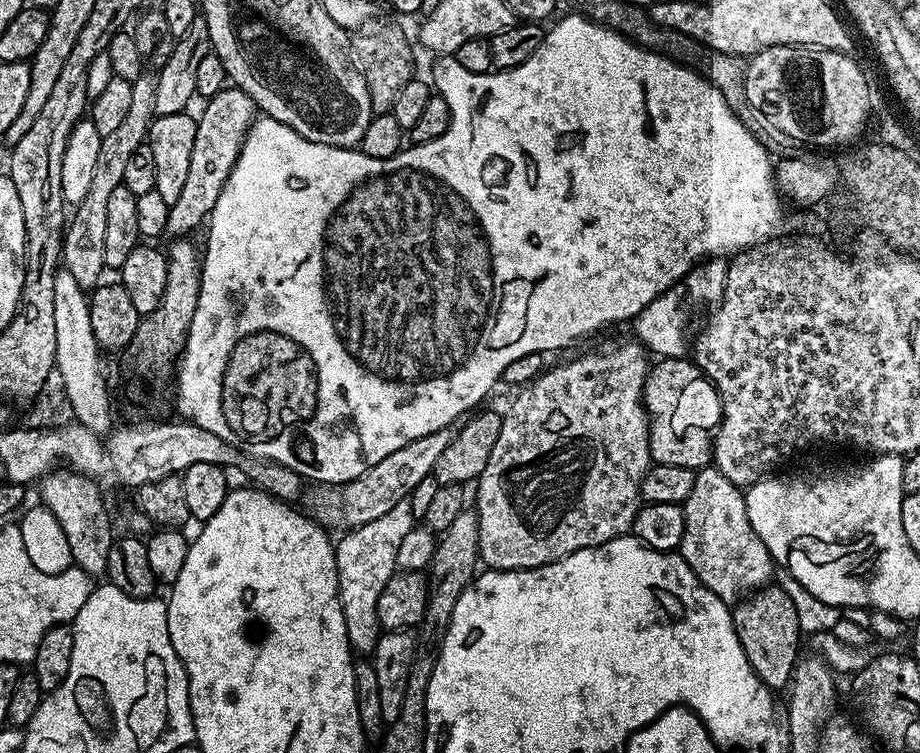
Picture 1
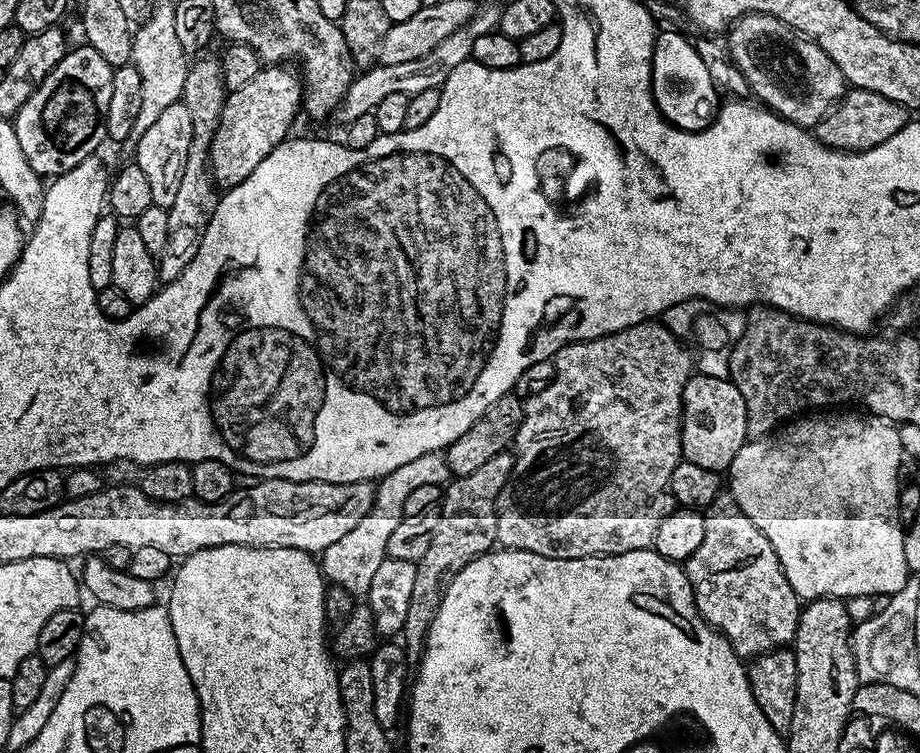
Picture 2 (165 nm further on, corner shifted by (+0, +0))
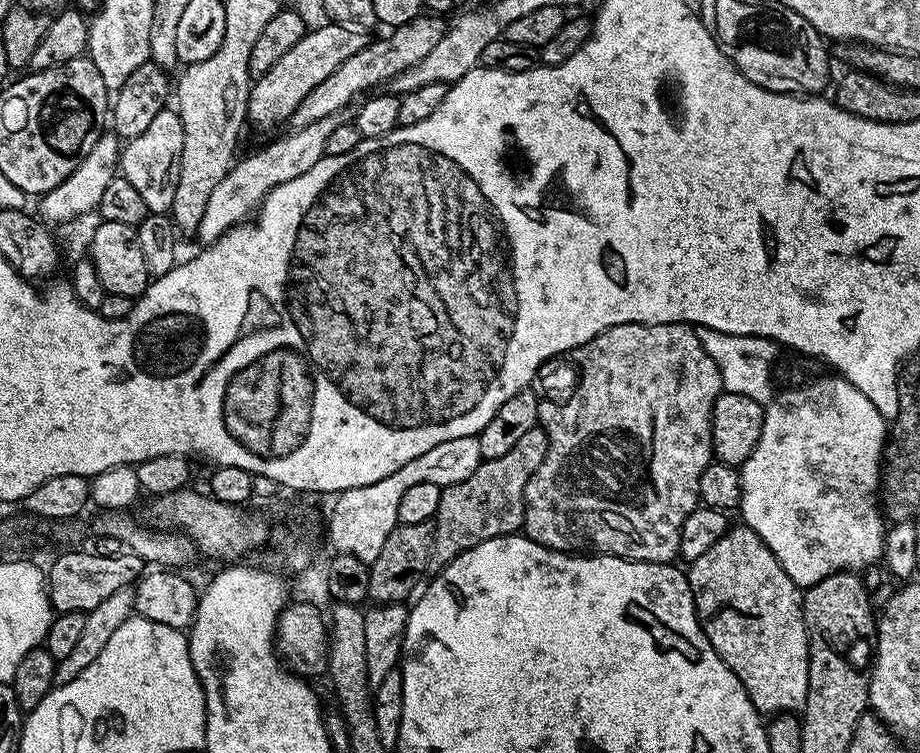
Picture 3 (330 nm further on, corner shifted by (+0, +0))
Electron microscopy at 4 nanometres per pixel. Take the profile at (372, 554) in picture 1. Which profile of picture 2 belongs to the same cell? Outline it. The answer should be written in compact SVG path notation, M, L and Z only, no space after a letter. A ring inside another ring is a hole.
M427 452L415 464L408 465L403 471L393 472L391 476L385 476L379 481L376 497L366 518L362 518L362 522L358 522L358 526L354 526L354 530L350 530L342 538L338 538L338 542L334 542L334 546L326 546L326 550L319 557L320 571L324 573L324 579L329 585L341 587L355 598L367 597L370 581L374 579L378 566L382 566L382 562L388 555L386 542L390 542L390 534L394 534L398 522L405 517L406 483L404 484L404 476L408 482L443 485L450 476L448 461L443 455Z

